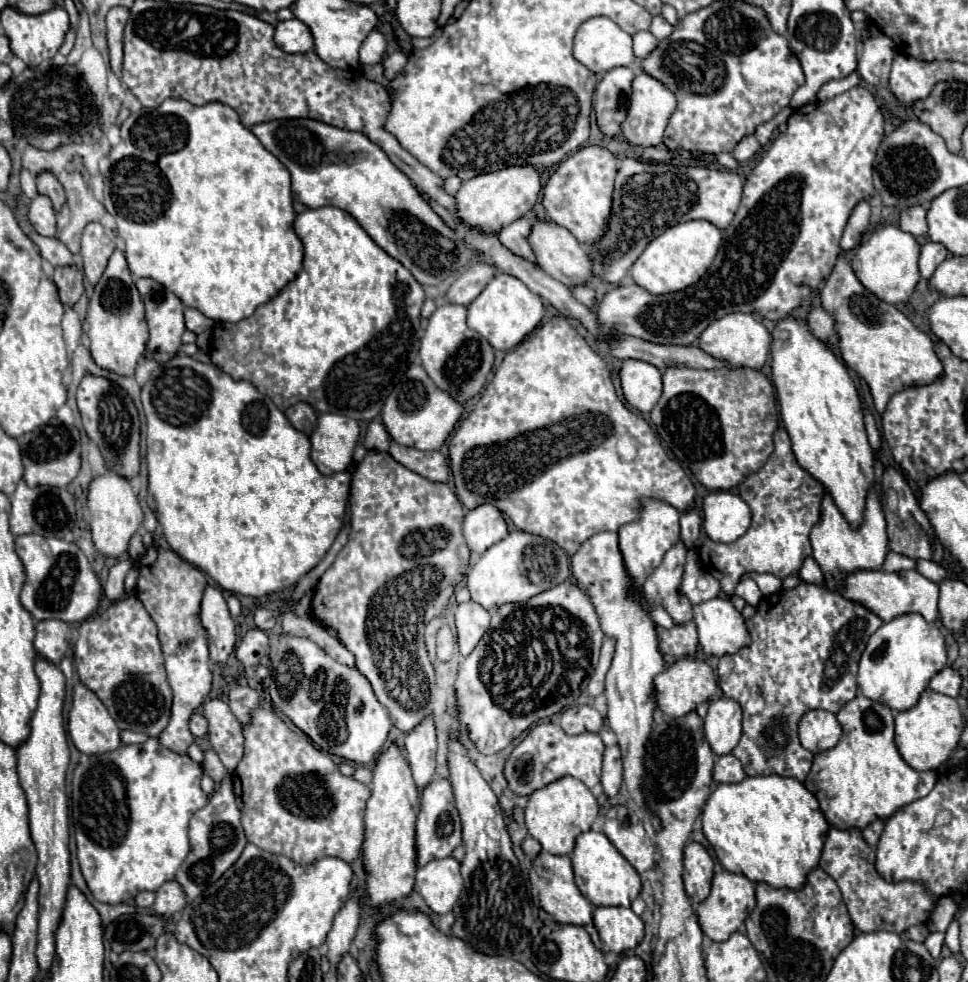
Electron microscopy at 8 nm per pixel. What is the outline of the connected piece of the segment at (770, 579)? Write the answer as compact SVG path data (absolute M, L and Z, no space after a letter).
M744 574L742 580L746 580L746 578L752 578L756 581L764 597L779 592L782 587L781 580L771 574Z

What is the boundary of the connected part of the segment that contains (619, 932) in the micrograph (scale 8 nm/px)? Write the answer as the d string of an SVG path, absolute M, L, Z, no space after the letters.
M602 906L593 912L593 923L602 940L602 952L632 950L644 938L644 922L622 906Z

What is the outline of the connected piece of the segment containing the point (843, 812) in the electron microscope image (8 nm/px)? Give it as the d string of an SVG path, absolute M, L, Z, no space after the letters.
M856 696L836 716L838 722L842 724L844 734L834 748L814 756L812 770L804 782L806 788L816 794L820 808L830 826L838 830L850 830L850 828L864 830L870 822L886 820L890 818L890 814L894 814L894 810L900 810L902 806L908 806L910 802L916 802L918 798L930 794L936 782L936 772L916 772L904 762L894 742L894 714L888 706L882 706L866 696Z

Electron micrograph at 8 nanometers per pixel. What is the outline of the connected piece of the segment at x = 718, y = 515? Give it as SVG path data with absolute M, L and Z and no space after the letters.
M710 492L702 504L704 532L714 542L734 542L750 526L750 506L732 492Z

